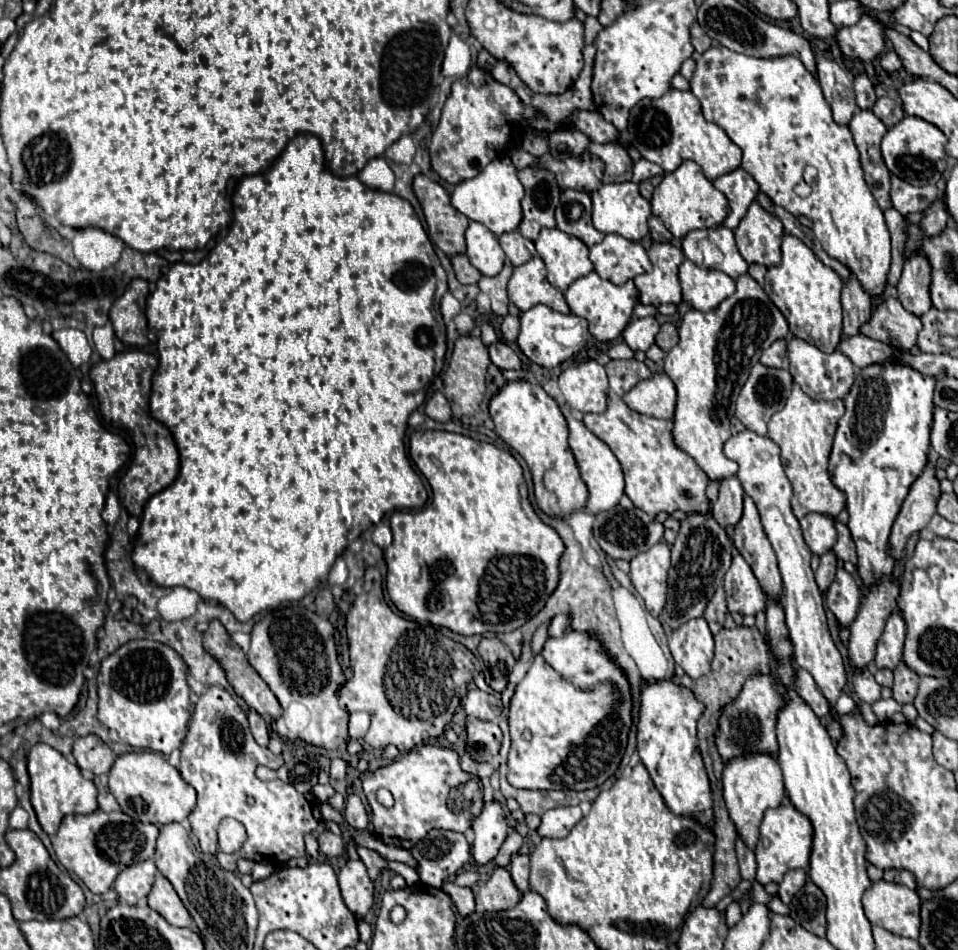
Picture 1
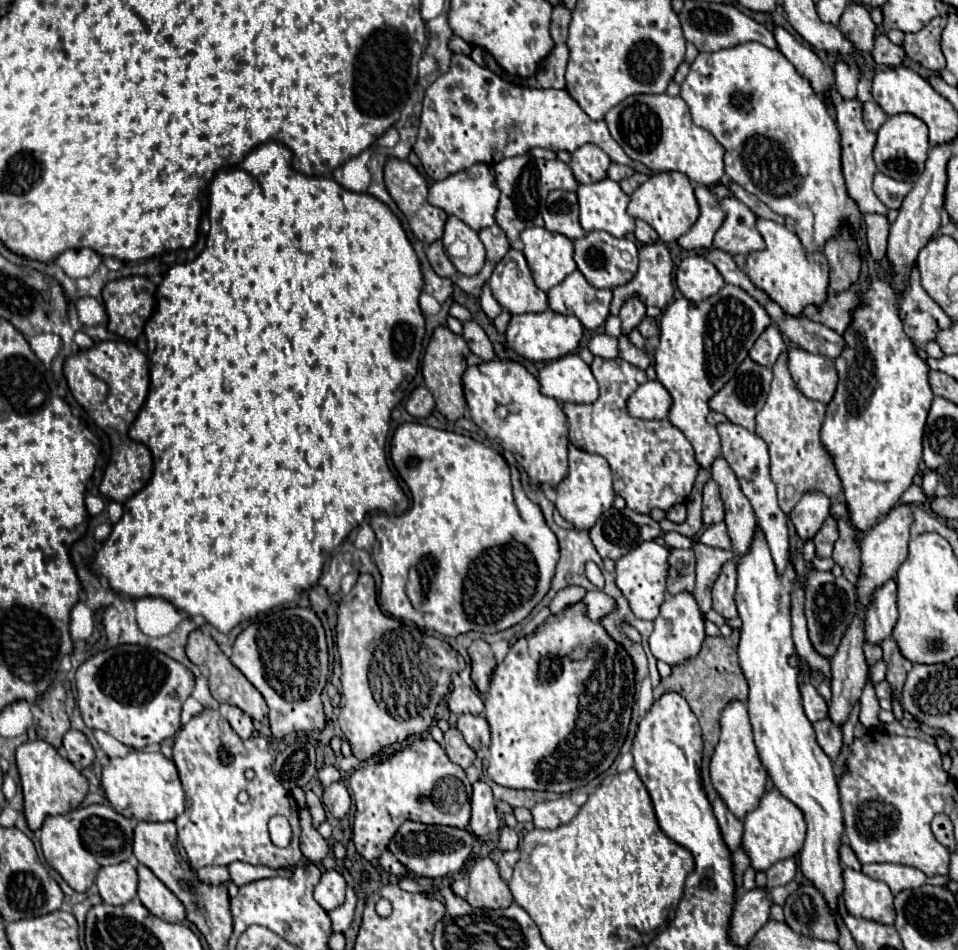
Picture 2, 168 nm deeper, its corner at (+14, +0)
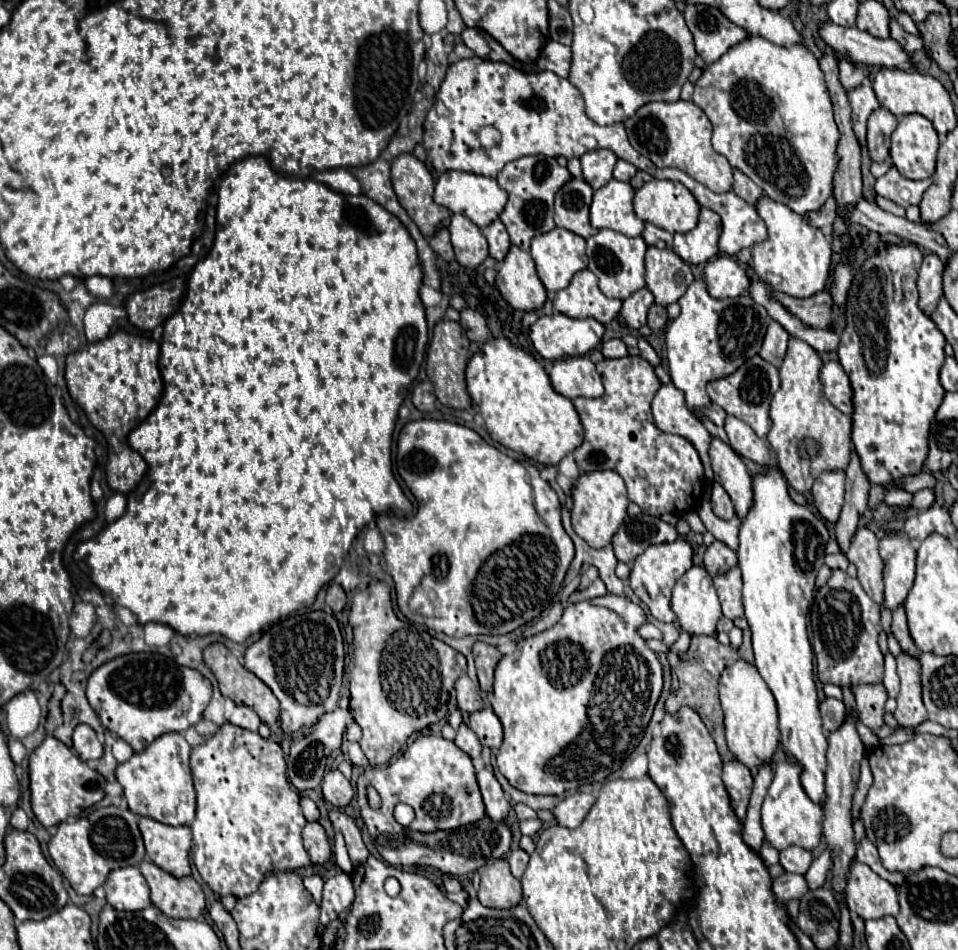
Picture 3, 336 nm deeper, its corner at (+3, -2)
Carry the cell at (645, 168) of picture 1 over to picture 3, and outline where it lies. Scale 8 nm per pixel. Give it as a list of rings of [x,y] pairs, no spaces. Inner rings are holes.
[[[617,160],[615,164],[615,170],[613,170],[613,178],[615,180],[621,180],[621,182],[629,182],[633,176],[635,176],[637,168],[625,160]]]

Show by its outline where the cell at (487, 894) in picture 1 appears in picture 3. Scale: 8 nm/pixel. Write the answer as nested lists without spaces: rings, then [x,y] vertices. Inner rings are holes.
[[[495,860],[481,870],[479,902],[487,908],[513,908],[521,902],[521,882],[511,876],[505,860]]]

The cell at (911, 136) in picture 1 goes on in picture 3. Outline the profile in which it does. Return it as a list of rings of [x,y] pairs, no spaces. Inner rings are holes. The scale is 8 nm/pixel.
[[[907,114],[899,118],[899,126],[891,136],[891,158],[905,178],[929,178],[935,172],[937,148],[937,132],[925,116]]]

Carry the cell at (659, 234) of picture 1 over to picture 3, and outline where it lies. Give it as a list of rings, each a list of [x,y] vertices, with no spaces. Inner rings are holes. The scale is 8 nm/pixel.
[[[645,224],[643,232],[641,232],[641,238],[645,240],[647,246],[655,246],[655,248],[671,248],[673,244],[673,234],[663,230],[663,228],[657,228],[653,224]]]

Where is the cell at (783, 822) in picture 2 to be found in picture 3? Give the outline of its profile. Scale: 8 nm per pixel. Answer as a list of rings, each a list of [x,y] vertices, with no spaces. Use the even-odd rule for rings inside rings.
[[[781,760],[775,764],[775,778],[769,786],[769,792],[763,802],[761,810],[761,820],[763,820],[763,830],[765,830],[765,840],[777,848],[789,848],[791,844],[803,846],[807,850],[813,850],[819,840],[821,840],[821,822],[823,822],[823,808],[821,804],[815,804],[803,790],[801,786],[801,776],[803,768],[793,762],[793,760]]]

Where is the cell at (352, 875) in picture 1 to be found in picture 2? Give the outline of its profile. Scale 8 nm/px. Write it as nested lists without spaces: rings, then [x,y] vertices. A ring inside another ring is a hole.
[[[326,870],[314,890],[316,902],[326,910],[334,910],[340,904],[344,904],[344,894],[346,894],[346,880],[338,870]]]

